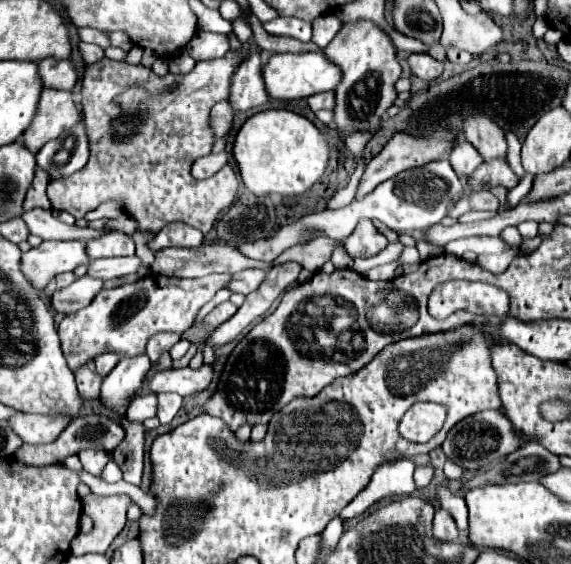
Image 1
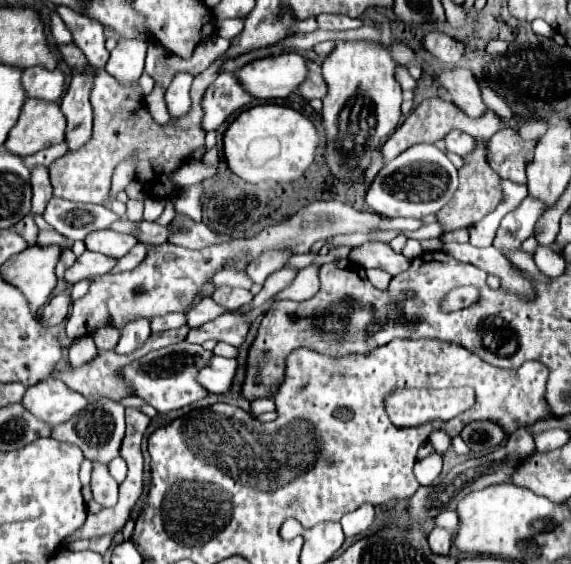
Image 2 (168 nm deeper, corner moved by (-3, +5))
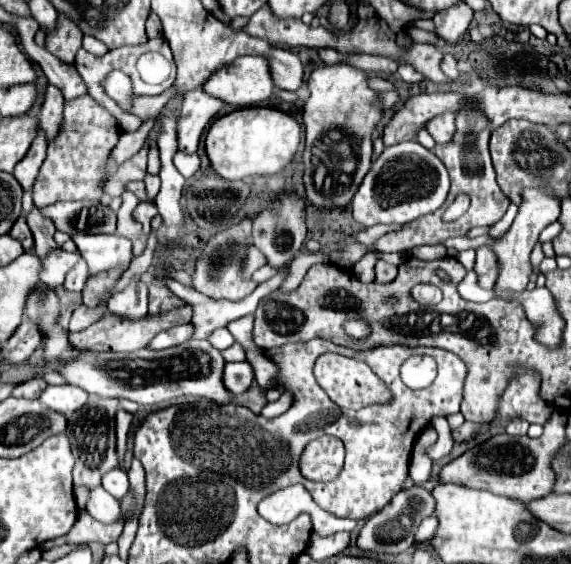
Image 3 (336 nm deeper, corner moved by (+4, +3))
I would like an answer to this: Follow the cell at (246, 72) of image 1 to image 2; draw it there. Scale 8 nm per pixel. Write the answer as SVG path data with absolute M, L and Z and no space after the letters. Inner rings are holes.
M220 74L204 92L202 98L202 130L212 132L222 122L228 120L228 116L240 108L244 108L252 96L244 92L240 82L234 74Z

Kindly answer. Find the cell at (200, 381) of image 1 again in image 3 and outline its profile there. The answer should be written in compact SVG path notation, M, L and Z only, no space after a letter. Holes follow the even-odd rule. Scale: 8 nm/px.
M227 362L223 384L231 394L243 394L253 382L253 368L249 362Z

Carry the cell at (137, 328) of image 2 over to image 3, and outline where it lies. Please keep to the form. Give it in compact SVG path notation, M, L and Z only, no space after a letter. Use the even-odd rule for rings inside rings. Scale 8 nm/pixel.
M131 280L131 284L123 292L113 294L107 308L111 314L125 318L125 320L145 318L145 314L147 314L147 286L145 286L145 282Z

